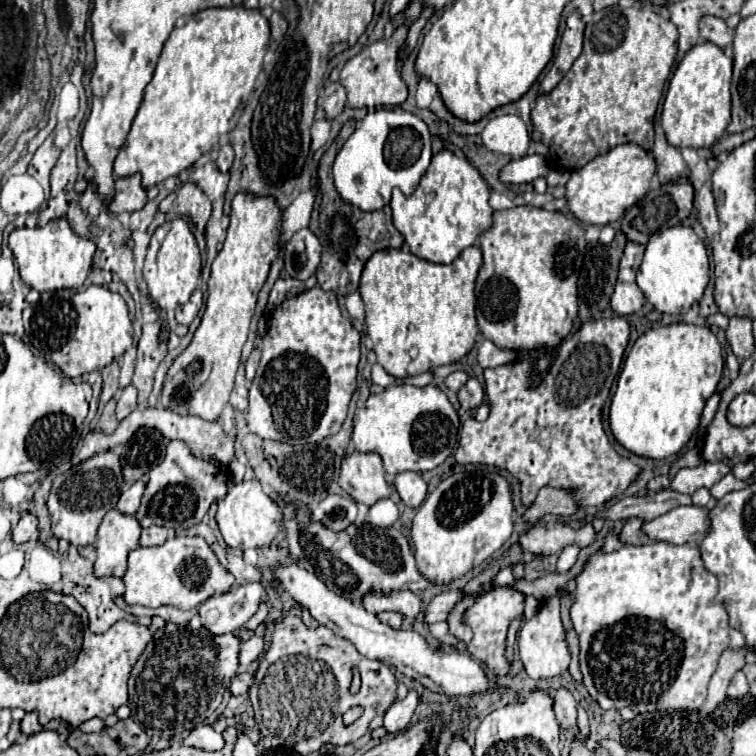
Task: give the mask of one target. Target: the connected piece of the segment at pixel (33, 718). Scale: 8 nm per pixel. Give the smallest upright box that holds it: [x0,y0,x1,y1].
[20,711,44,735]

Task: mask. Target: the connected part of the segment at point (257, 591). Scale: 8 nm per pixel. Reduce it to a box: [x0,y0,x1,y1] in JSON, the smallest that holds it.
[198,583,264,635]

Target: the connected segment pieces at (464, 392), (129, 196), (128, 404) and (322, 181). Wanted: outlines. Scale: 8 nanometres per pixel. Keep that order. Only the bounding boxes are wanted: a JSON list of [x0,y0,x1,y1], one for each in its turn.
[[458,377,484,409],[108,175,148,215],[116,385,136,421],[310,119,404,293]]

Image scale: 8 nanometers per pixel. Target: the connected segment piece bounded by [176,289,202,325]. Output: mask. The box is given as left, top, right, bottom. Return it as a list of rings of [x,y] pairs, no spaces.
[[[196,289],[196,291],[192,293],[190,301],[188,301],[186,305],[180,305],[180,307],[176,309],[176,321],[182,323],[182,325],[190,325],[192,319],[198,315],[200,307],[202,307],[202,291]]]

